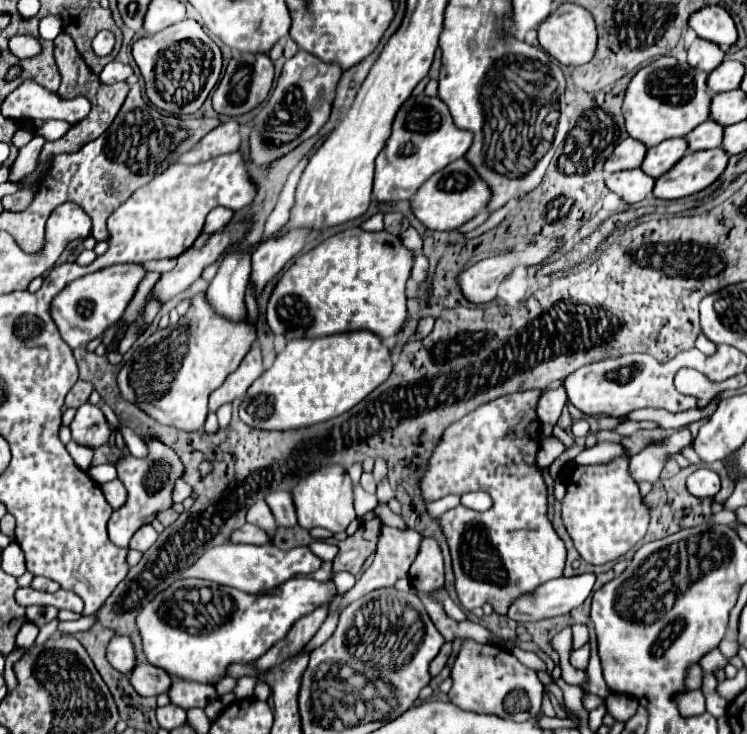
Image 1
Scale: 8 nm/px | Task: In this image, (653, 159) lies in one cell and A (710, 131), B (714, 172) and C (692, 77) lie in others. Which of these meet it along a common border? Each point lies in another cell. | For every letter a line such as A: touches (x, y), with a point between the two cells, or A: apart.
A: touches (687, 144)
B: touches (673, 166)
C: touches (667, 139)

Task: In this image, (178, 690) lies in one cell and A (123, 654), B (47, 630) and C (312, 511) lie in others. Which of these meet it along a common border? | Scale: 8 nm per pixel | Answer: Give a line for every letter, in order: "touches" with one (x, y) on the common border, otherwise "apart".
A: apart
B: apart
C: apart

